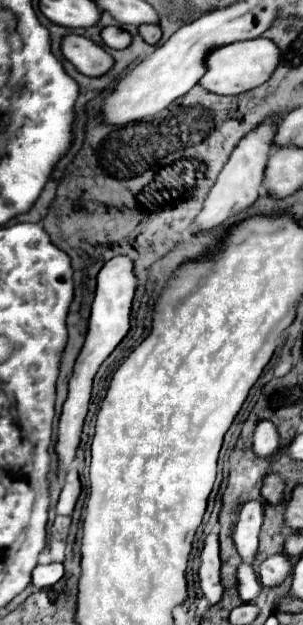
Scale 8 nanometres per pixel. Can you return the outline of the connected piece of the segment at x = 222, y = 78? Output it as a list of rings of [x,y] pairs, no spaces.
[[[265,37],[237,41],[237,43],[219,47],[207,57],[207,73],[199,83],[207,91],[217,93],[217,95],[241,95],[269,81],[269,77],[273,75],[273,69],[277,69],[279,53],[281,49],[277,49],[277,45]]]

